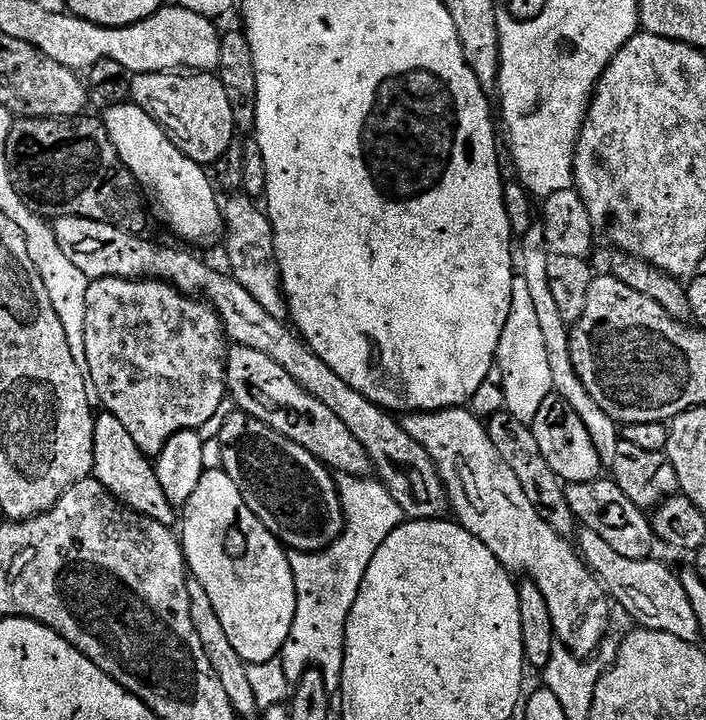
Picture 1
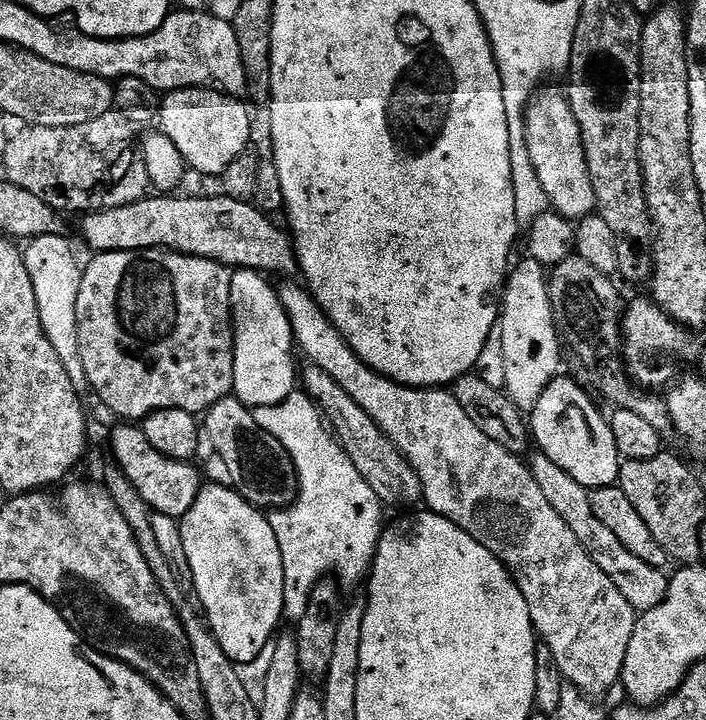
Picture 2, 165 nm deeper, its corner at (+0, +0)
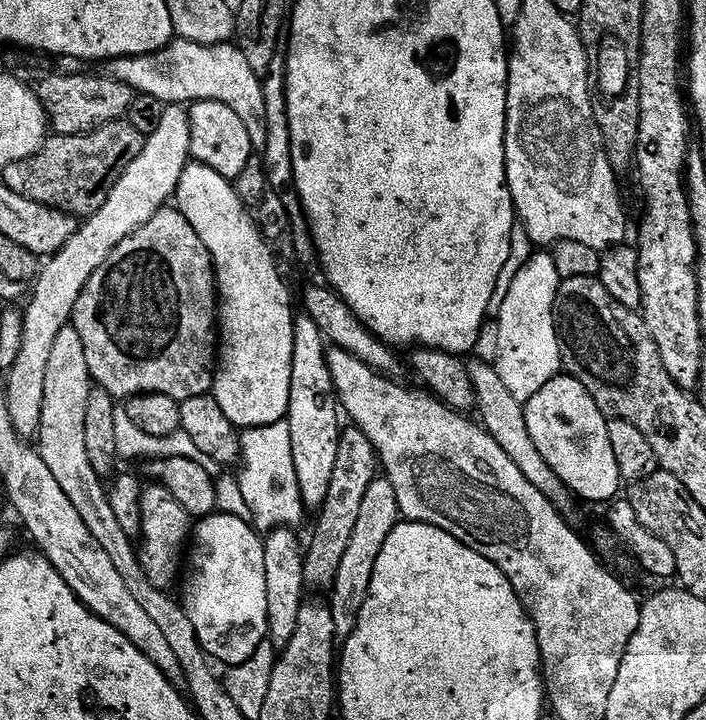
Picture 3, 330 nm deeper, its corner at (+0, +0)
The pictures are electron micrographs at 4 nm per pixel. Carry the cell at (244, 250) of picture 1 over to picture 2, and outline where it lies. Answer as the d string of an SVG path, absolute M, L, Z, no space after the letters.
M296 282L281 283L284 285L279 285L278 291L282 306L286 310L286 318L290 318L295 347L299 351L301 348L333 380L331 383L335 387L341 388L347 396L354 398L354 402L358 402L358 406L362 406L362 410L366 410L366 414L370 414L370 418L384 431L386 438L390 438L390 442L394 442L397 453L408 461L409 468L416 471L416 476L424 485L423 503L431 511L436 512L440 516L445 516L450 522L454 522L454 526L466 530L466 534L470 534L475 540L482 542L482 546L486 546L486 550L490 550L490 554L494 554L502 561L504 569L512 576L512 581L518 586L518 590L522 590L522 598L526 598L526 606L530 610L532 626L536 630L537 637L548 647L550 654L554 654L554 662L558 666L560 673L564 675L565 681L589 698L604 696L615 684L617 687L622 680L624 663L626 662L626 650L630 646L630 638L634 634L638 613L636 609L630 606L630 602L626 602L626 598L622 598L622 593L618 591L618 586L614 586L614 582L610 582L610 578L606 578L606 574L602 574L602 570L598 570L598 566L590 558L590 554L586 554L586 550L578 542L578 538L574 538L574 530L570 530L570 526L566 526L566 522L562 522L562 518L558 518L558 513L554 511L554 506L550 506L550 502L546 502L542 490L538 490L538 482L534 482L531 467L525 461L523 464L520 461L523 459L517 453L508 452L502 446L498 446L498 442L490 442L490 438L486 438L486 434L482 434L482 430L478 430L478 426L474 426L474 422L470 422L470 418L466 415L466 410L462 410L462 406L458 406L455 395L451 391L437 390L435 388L408 388L404 384L395 384L394 381L387 380L385 376L379 376L372 368L366 367L356 357L348 343L341 338L340 332L330 322L327 314L320 309L318 302L313 298L307 287L301 286L299 283L297 283L298 285L292 283Z

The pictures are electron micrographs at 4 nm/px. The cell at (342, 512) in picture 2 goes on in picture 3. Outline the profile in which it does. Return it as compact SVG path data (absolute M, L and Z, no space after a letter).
M287 419L270 426L243 429L239 437L244 469L238 472L238 479L255 527L264 534L271 532L273 528L299 529L306 509L304 495L298 486L298 474L294 470L294 450L290 450Z

